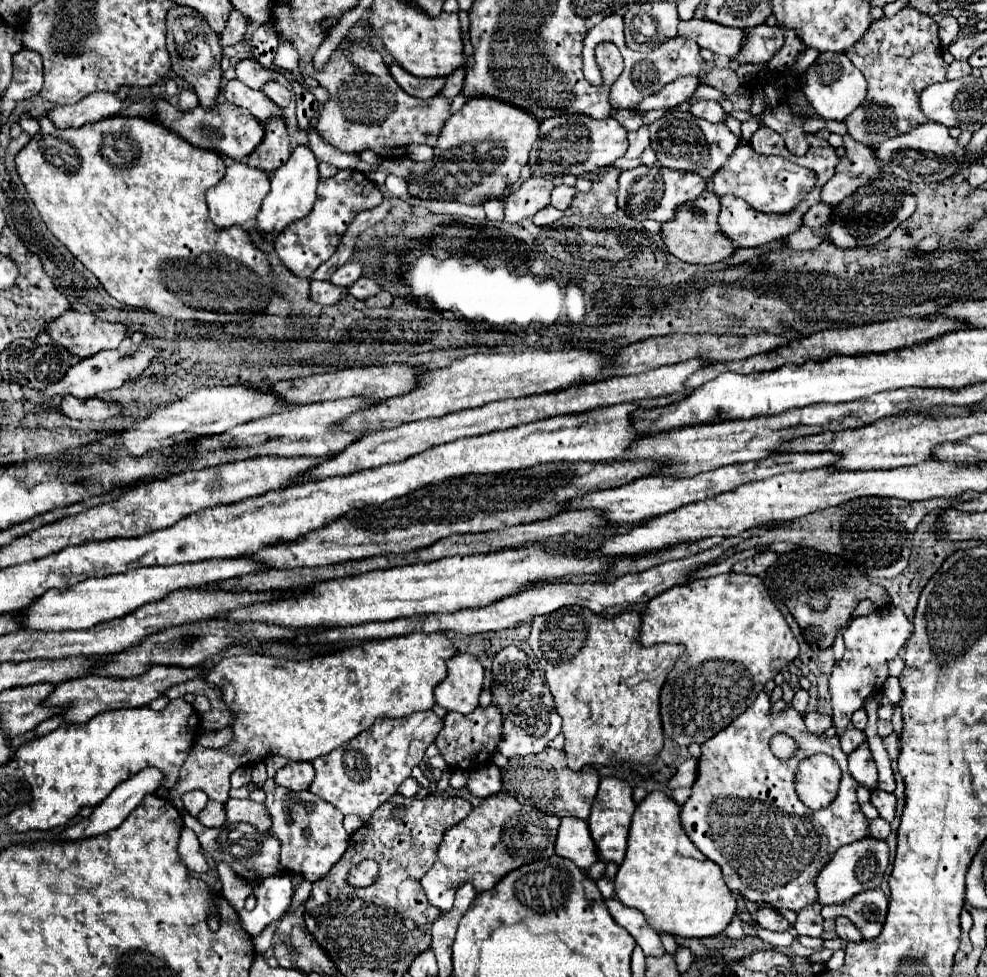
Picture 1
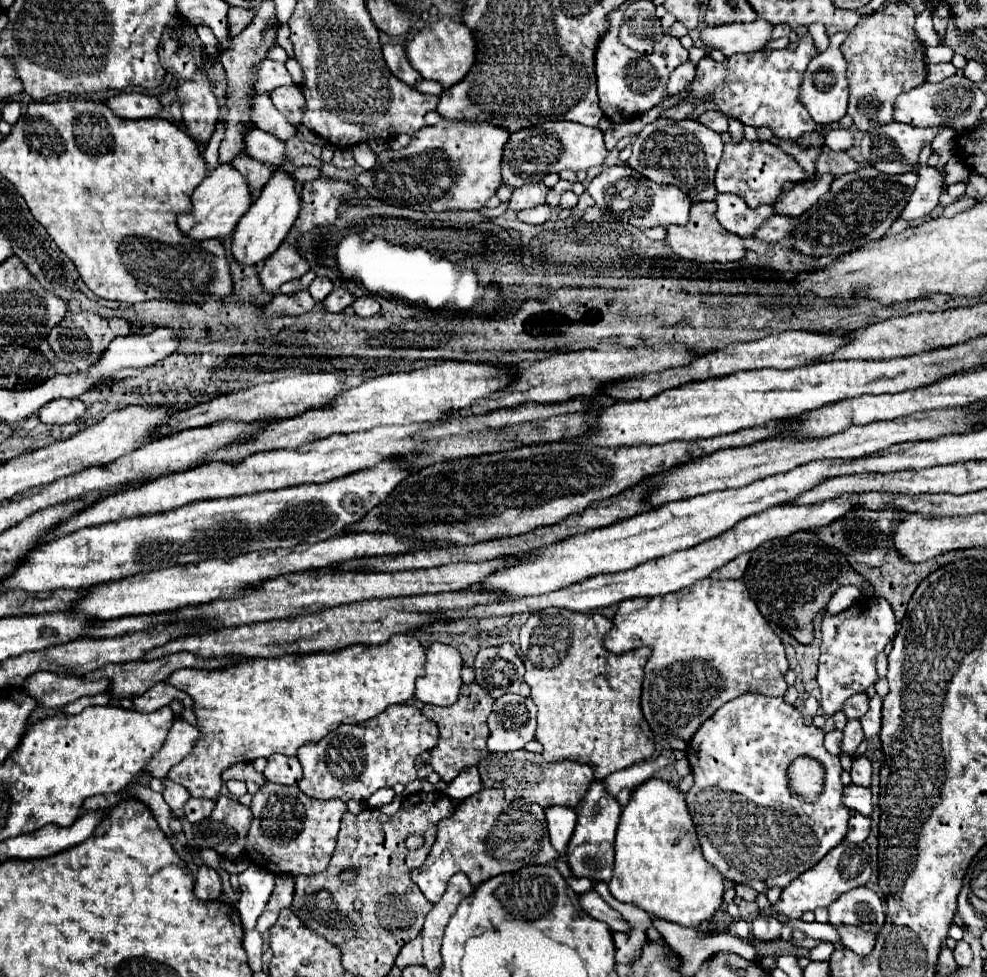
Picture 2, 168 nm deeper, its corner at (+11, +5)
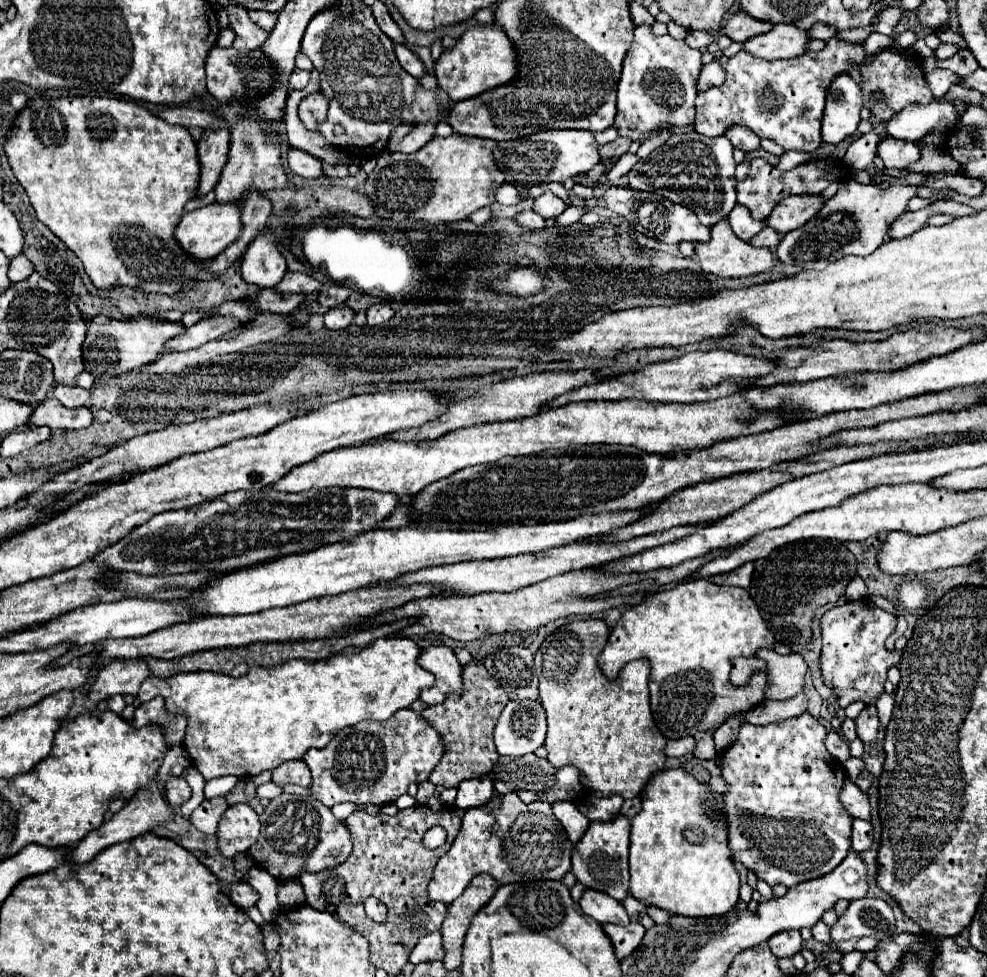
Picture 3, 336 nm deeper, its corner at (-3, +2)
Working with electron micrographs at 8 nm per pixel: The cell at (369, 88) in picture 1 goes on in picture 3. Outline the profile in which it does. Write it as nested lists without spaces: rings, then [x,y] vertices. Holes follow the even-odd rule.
[[[334,8],[316,14],[302,38],[302,50],[320,70],[320,92],[330,98],[326,122],[318,132],[352,154],[364,158],[380,154],[388,144],[390,132],[402,120],[414,124],[438,120],[438,104],[448,102],[444,92],[422,88],[416,78],[400,68],[392,40],[378,28],[372,12],[340,12]],[[336,124],[344,126],[342,136],[336,136],[334,128],[330,128]]]

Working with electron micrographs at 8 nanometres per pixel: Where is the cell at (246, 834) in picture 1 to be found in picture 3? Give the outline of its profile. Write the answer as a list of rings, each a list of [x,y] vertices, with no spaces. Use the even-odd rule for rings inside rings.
[[[246,804],[230,806],[218,824],[218,848],[226,858],[246,852],[260,834],[258,814]]]

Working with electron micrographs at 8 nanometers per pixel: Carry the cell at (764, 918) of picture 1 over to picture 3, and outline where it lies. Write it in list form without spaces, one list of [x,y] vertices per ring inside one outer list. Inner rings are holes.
[[[778,932],[776,936],[772,936],[772,940],[768,940],[768,946],[778,958],[792,958],[800,952],[802,938],[800,932]]]

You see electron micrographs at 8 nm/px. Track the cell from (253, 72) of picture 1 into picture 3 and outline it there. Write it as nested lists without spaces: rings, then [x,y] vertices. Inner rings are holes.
[[[296,68],[290,76],[290,88],[292,90],[302,90],[302,88],[306,88],[308,80],[310,80],[310,72],[304,72],[304,70]]]

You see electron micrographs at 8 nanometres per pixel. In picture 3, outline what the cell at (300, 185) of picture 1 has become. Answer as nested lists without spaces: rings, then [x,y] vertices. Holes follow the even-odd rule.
[[[274,234],[258,236],[242,256],[240,272],[244,282],[256,288],[274,288],[286,274],[286,260],[274,244]]]

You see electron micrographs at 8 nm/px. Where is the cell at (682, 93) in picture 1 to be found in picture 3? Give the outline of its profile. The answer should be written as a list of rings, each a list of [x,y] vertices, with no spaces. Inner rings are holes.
[[[714,60],[702,68],[700,80],[698,80],[698,90],[704,92],[704,90],[708,90],[712,86],[720,86],[720,84],[724,84],[724,68],[718,60]]]

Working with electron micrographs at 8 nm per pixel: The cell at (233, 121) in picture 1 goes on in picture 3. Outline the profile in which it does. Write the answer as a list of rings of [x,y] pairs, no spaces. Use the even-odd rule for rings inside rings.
[[[290,148],[288,152],[288,164],[290,170],[302,178],[318,178],[322,176],[322,162],[314,156],[308,156],[296,148]]]

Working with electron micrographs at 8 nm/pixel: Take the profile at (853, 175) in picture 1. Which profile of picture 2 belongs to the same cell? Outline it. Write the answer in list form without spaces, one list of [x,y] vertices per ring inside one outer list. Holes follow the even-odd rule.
[[[826,173],[826,175],[818,175],[810,181],[804,181],[804,183],[798,183],[792,191],[788,193],[782,193],[776,201],[776,213],[778,215],[790,215],[790,217],[796,217],[804,211],[808,211],[832,185],[836,177]]]

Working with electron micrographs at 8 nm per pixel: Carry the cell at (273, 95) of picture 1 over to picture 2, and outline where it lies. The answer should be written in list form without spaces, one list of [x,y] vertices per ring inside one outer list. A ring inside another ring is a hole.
[[[290,85],[290,87],[278,87],[270,93],[270,99],[274,103],[274,107],[282,113],[282,115],[292,115],[298,111],[304,111],[306,103],[302,97],[302,91],[298,85]]]

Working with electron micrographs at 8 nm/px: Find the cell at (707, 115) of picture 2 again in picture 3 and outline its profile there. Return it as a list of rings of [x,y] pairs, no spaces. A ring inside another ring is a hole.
[[[744,126],[730,128],[726,132],[726,138],[732,142],[734,148],[738,148],[742,152],[754,152],[754,150],[760,148],[760,138],[758,136],[752,136],[752,130],[748,130]]]

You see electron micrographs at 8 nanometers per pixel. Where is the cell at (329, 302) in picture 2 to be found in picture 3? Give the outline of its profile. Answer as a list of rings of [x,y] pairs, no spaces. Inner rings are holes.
[[[348,306],[332,308],[324,314],[324,326],[328,330],[342,330],[342,328],[348,328],[352,324],[352,318],[354,318],[354,312]]]

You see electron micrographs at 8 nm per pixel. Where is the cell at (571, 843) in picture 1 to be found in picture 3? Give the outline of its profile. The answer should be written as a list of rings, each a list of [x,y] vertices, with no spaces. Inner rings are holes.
[[[554,802],[552,812],[562,822],[564,830],[568,832],[568,838],[572,842],[578,842],[584,836],[590,820],[584,814],[580,814],[580,810],[572,802]]]

